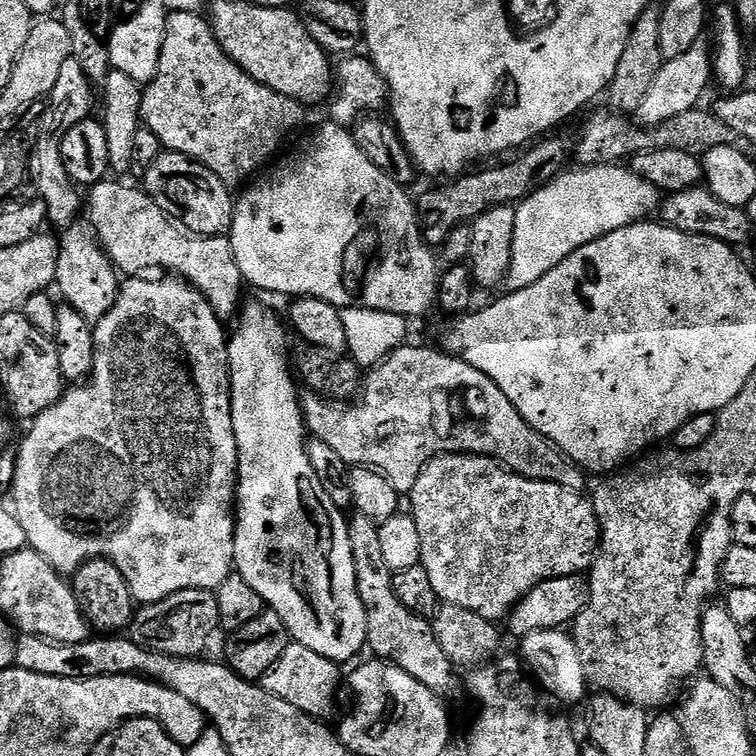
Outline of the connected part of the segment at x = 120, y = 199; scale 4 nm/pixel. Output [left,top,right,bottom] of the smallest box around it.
[86,179,246,318]

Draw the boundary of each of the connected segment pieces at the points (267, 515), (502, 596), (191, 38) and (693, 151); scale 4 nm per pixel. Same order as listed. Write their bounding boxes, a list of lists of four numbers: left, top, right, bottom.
[[228,303,368,666],[410,452,600,622],[140,12,306,186],[574,107,754,165]]

